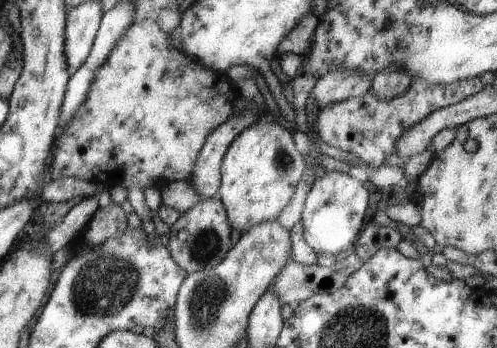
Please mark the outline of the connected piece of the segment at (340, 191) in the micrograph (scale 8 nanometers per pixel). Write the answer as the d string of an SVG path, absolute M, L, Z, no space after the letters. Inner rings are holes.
M326 171L323 177L316 177L307 199L304 203L300 222L304 224L305 239L316 250L316 255L338 255L349 254L356 245L357 235L362 231L363 217L367 211L367 201L369 201L369 191L348 174L335 171Z

